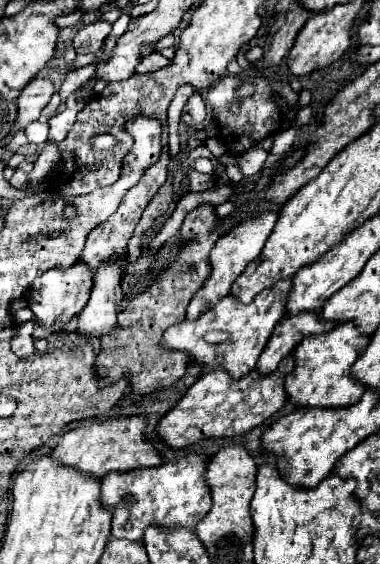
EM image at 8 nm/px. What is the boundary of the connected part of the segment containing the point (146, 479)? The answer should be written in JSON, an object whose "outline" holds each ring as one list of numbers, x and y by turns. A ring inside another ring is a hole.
{"outline":[[192,451,192,453,188,453,176,461,162,463,160,467,140,467,140,471,124,471,124,473,116,471,116,473,104,475,102,477,102,501,108,507,116,507,114,515,112,515,112,535,142,541,144,527,148,527,150,523,164,525,164,527,182,525,182,527,194,529,196,523,212,507,210,489,208,489,204,475,206,475,206,457,204,457,204,453,198,453,198,451]]}

